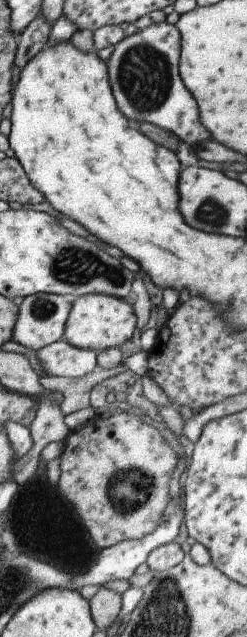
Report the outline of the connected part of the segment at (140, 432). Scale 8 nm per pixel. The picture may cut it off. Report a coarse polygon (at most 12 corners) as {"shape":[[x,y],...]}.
{"shape":[[132,414],[96,418],[57,486],[98,548],[154,530],[178,455]]}

